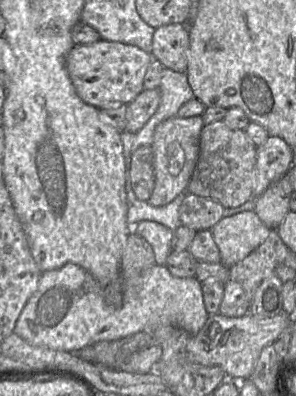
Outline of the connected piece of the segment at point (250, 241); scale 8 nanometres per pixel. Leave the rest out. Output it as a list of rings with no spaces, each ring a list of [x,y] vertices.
[[[255,211],[222,218],[210,231],[219,249],[221,264],[227,268],[246,258],[270,234]]]

